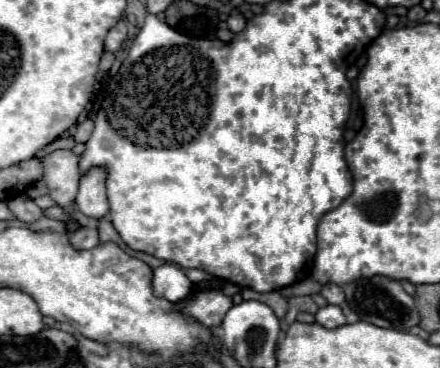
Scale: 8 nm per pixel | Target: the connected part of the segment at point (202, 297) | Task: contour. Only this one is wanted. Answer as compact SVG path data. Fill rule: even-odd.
M210 289L202 290L192 300L188 300L182 312L210 328L216 328L222 324L222 316L226 316L230 306L232 306L230 296L226 296L220 290Z

